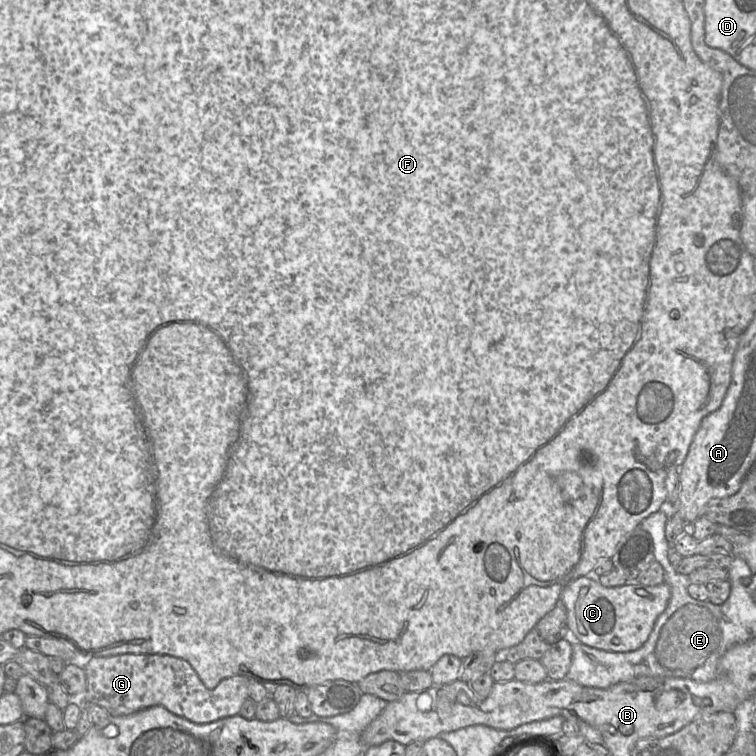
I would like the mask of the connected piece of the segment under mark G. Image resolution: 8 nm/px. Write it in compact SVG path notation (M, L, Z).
M120 654L87 658L82 663L87 687L77 700L83 704L97 704L112 717L127 716L160 705L195 724L209 724L239 715L243 703L249 698L250 678L236 675L209 690L186 660L170 655Z

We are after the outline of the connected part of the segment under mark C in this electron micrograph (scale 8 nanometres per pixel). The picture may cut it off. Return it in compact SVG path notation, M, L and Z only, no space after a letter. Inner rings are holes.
M587 575L569 582L560 600L567 610L570 635L581 643L612 652L635 651L648 640L657 618L666 609L671 589L665 582L656 586L644 586L628 582L623 586L604 587L595 576Z

